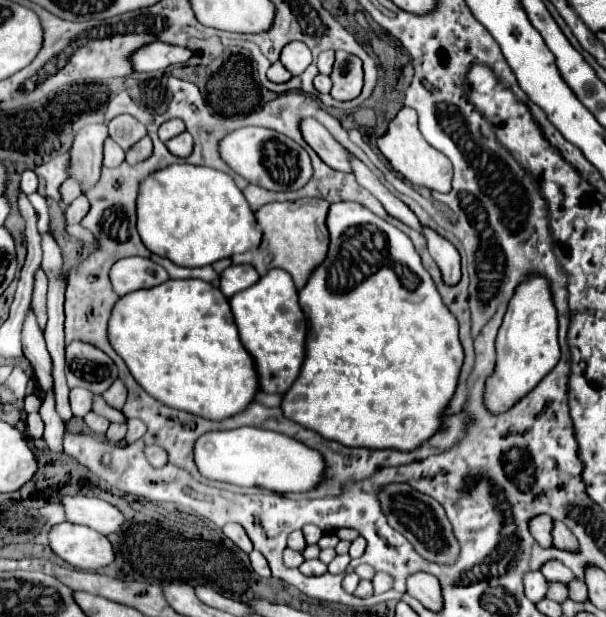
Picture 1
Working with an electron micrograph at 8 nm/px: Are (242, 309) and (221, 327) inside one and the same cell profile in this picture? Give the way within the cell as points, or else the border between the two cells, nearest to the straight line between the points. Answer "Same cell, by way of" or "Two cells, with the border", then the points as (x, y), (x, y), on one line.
Two cells, with the border (228, 299), (237, 328), (239, 329), (241, 342), (247, 349), (247, 352), (254, 358), (260, 390)

